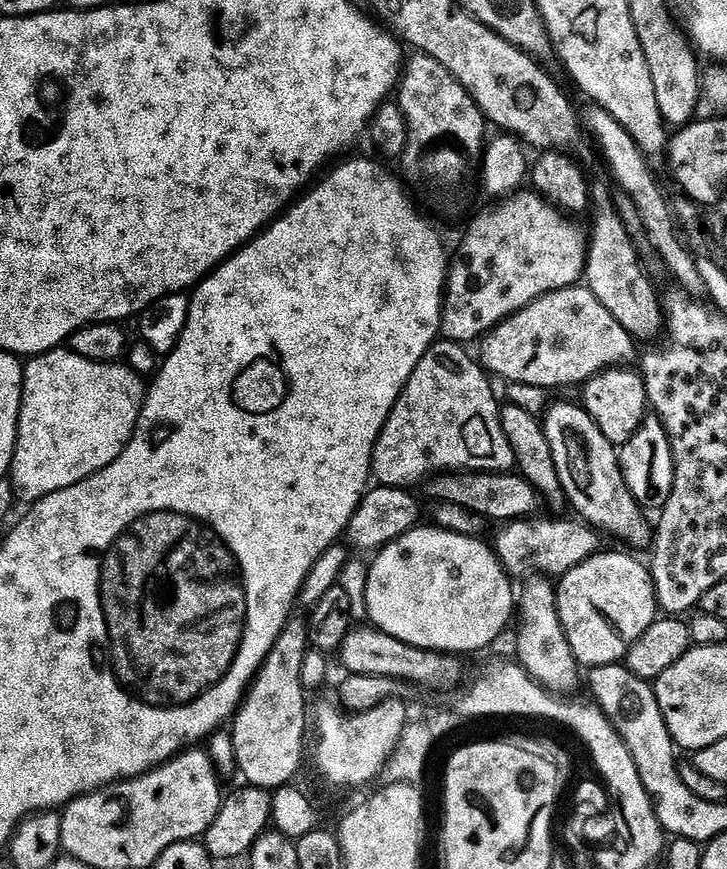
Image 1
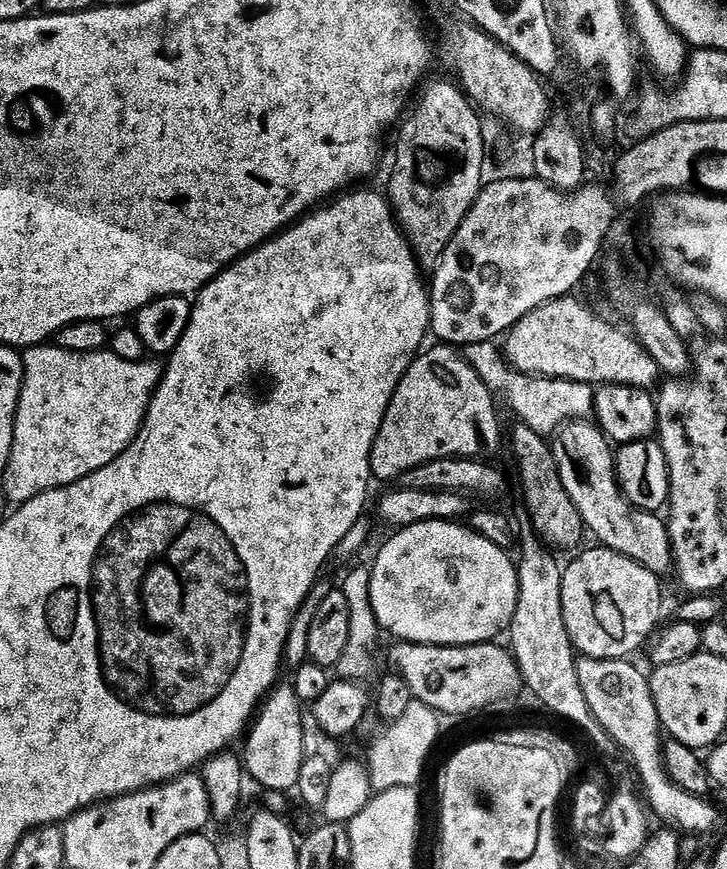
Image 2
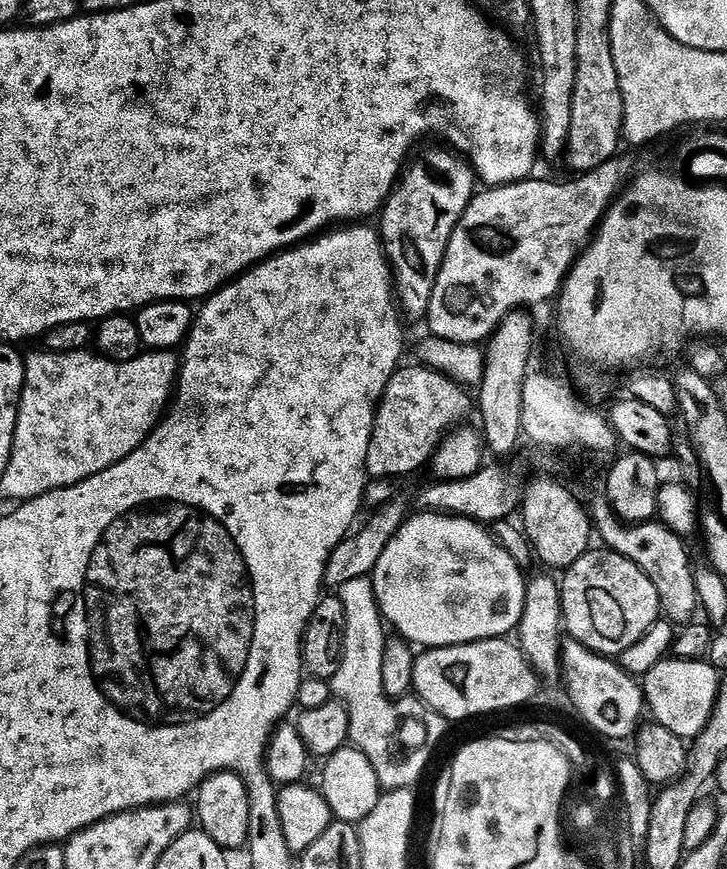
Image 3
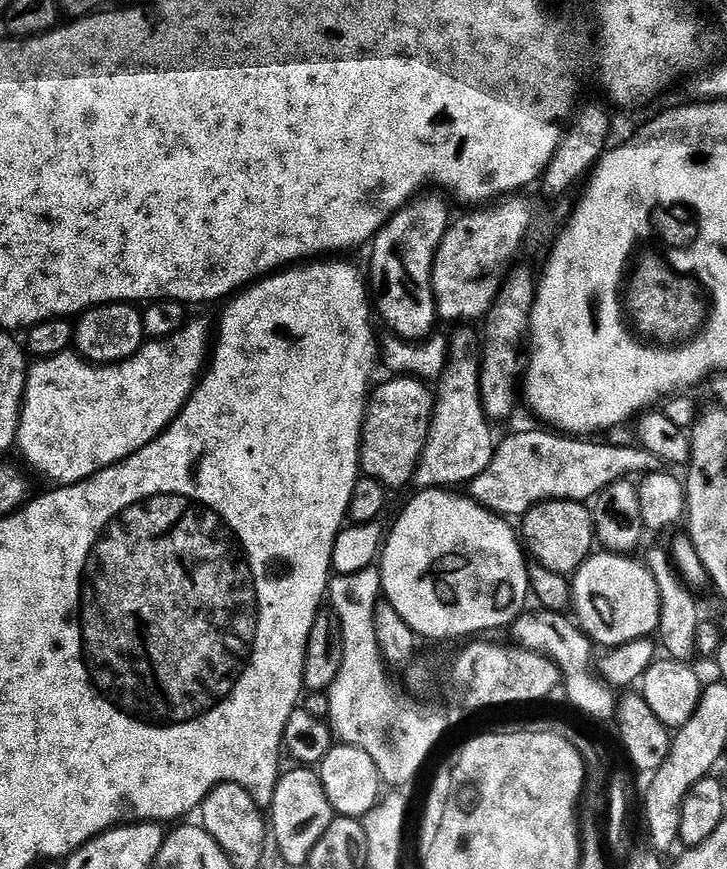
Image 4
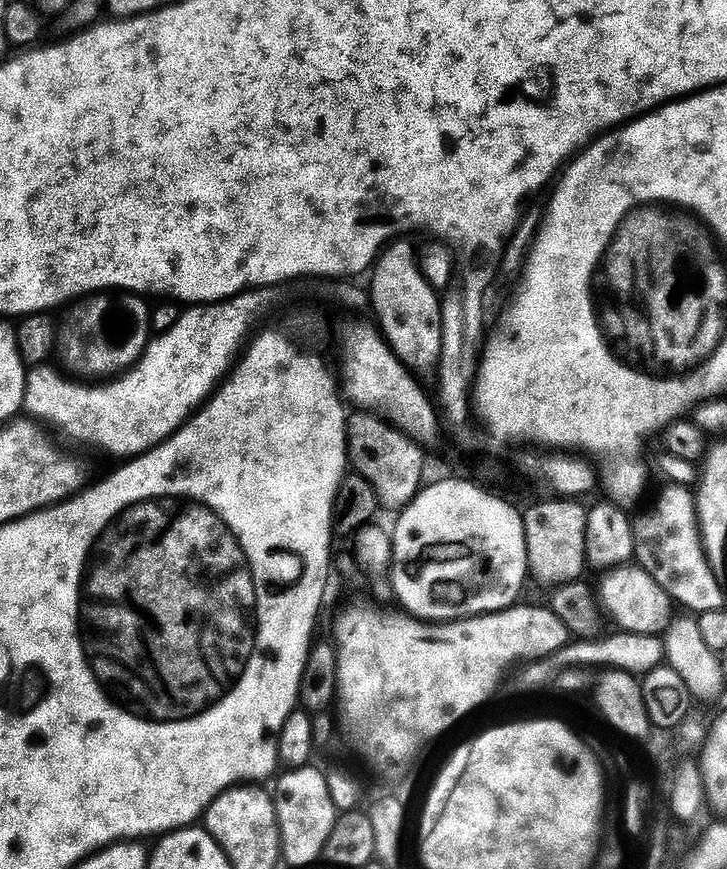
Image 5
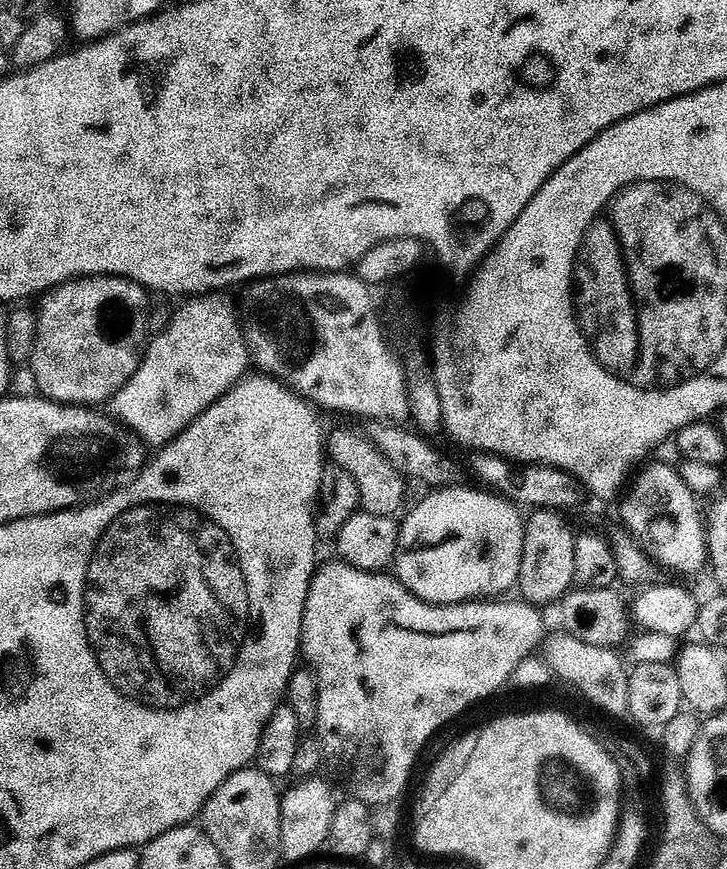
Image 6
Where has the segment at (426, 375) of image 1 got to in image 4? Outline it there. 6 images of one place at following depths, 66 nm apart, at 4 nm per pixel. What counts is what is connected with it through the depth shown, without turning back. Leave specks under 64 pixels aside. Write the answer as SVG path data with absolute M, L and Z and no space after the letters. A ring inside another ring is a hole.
M397 375L390 379L394 380L386 381L371 393L368 413L364 416L364 433L360 435L360 466L363 475L382 482L389 490L395 490L412 483L427 444L436 397L433 389L415 376Z

